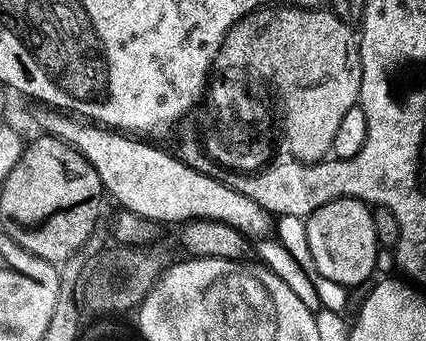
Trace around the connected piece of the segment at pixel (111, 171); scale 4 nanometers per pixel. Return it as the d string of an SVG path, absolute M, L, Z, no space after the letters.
M46 106L35 108L33 117L36 123L42 128L44 134L60 138L69 143L75 149L81 151L89 163L98 173L106 194L118 202L122 209L133 211L134 214L141 215L158 224L177 223L183 225L191 220L221 221L237 228L246 237L252 239L263 239L270 236L272 214L269 214L261 205L258 205L251 197L246 197L243 193L230 189L216 181L213 177L208 177L191 169L176 154L167 153L165 150L145 143L143 139L113 130L106 126L82 121L76 116L67 114L60 110L54 110Z

